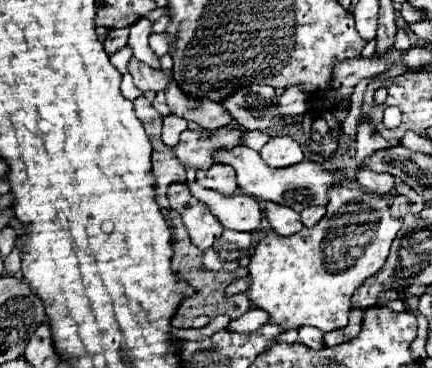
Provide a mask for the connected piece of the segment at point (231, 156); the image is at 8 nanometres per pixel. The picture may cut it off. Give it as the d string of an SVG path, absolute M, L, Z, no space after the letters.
M237 146L235 150L227 150L227 154L219 154L219 162L235 168L237 184L245 194L259 198L259 200L275 202L281 206L289 206L297 212L301 212L309 206L327 206L327 202L329 202L327 192L329 192L329 188L335 186L333 174L309 158L305 158L303 162L289 166L289 168L269 168L263 162L263 158L259 156L259 152L255 152L247 146Z

